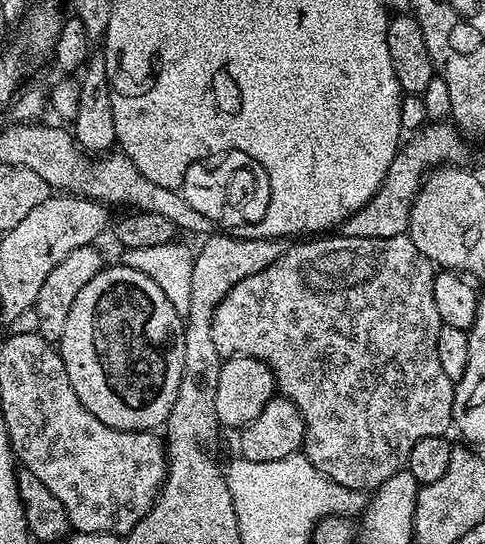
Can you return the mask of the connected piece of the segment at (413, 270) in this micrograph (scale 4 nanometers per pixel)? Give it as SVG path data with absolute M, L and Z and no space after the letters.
M323 234L318 238L307 238L295 242L273 262L273 266L265 266L265 270L257 270L257 274L249 274L237 286L225 294L225 298L217 306L211 319L213 342L217 346L220 357L252 356L264 360L275 376L275 387L287 399L293 401L297 410L301 410L301 418L305 422L305 438L302 453L321 470L337 486L345 486L354 492L364 494L380 488L393 474L404 471L407 467L409 450L421 442L421 438L441 436L452 427L451 411L455 397L455 384L441 367L437 359L437 334L443 329L441 318L437 314L437 305L433 303L433 282L436 265L432 264L417 246L413 246L410 235L397 238L353 238L342 234Z

